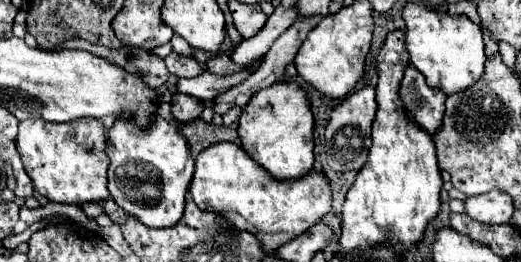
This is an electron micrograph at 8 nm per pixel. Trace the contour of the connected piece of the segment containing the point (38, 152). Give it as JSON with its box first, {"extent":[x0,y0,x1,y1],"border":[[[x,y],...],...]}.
{"extent":[16,119,110,205],"border":[[[28,119],[20,123],[16,147],[34,189],[48,201],[98,205],[110,197],[106,187],[106,139],[108,131],[98,119],[78,119],[74,123],[46,123],[44,119]]]}

